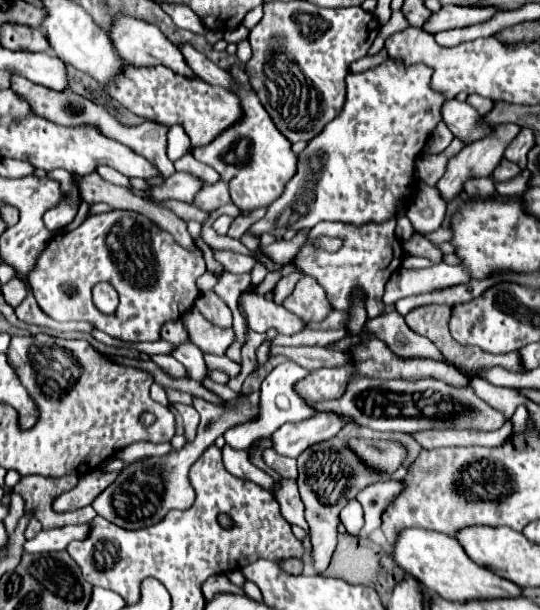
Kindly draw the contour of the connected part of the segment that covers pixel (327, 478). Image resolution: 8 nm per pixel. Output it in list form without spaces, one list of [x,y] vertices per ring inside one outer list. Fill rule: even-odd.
[[[334,437],[322,443],[310,445],[302,455],[298,455],[298,489],[300,497],[306,505],[306,521],[310,525],[310,541],[312,541],[312,555],[314,555],[314,571],[322,573],[330,565],[334,547],[338,543],[338,525],[340,525],[340,511],[348,503],[350,495],[362,491],[362,487],[378,481],[388,481],[390,477],[380,475],[376,469],[368,467],[350,451],[348,443]]]

